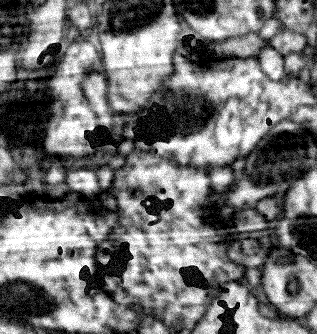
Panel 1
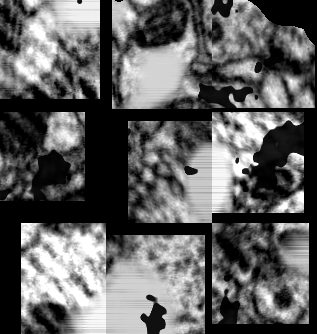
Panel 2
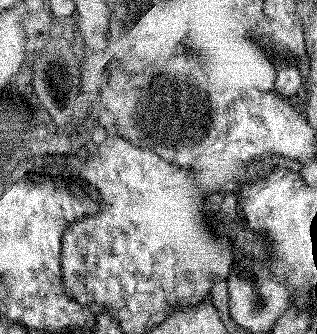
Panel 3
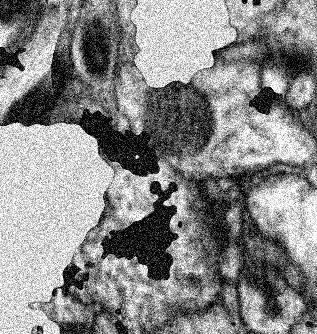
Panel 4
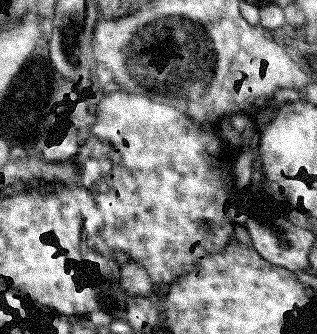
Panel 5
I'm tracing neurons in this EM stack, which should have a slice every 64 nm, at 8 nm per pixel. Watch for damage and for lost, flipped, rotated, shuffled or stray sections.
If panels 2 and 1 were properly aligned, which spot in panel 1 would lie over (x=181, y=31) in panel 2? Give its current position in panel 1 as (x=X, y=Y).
(x=158, y=0)

